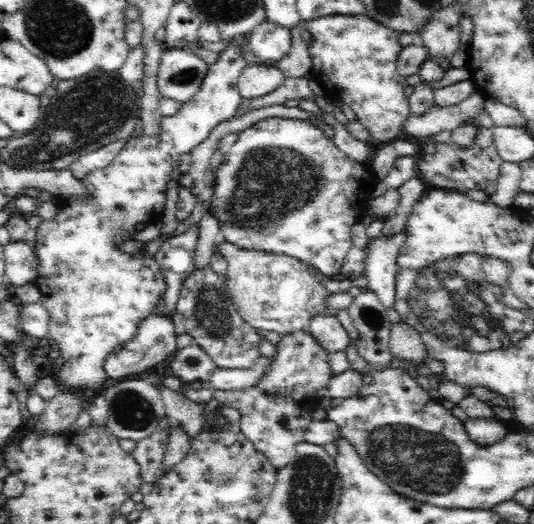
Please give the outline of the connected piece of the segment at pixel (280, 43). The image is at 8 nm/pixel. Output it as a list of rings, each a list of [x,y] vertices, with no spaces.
[[[266,20],[257,24],[249,32],[248,48],[261,65],[275,65],[283,60],[291,45],[290,29],[281,28]]]

